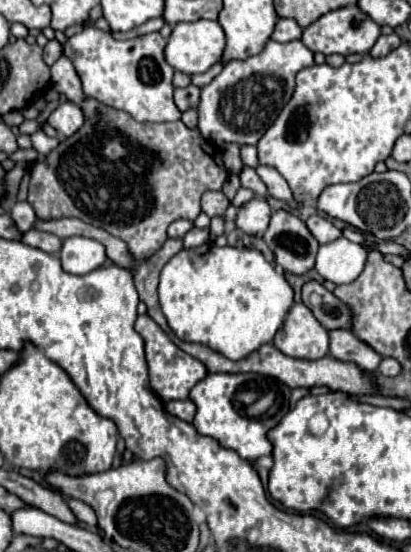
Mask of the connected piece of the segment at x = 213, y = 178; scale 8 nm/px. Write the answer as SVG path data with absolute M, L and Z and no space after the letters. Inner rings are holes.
M61 56L51 66L51 88L63 94L69 102L77 104L85 114L85 124L67 140L61 140L47 156L35 162L29 184L29 204L33 206L37 220L53 218L81 218L91 226L99 226L109 234L121 238L133 260L143 262L157 252L167 240L167 226L179 218L195 220L201 214L201 194L207 190L221 190L227 180L221 150L209 146L199 130L189 130L181 120L177 122L137 122L123 110L113 110L89 98L81 90L81 80L67 56Z

